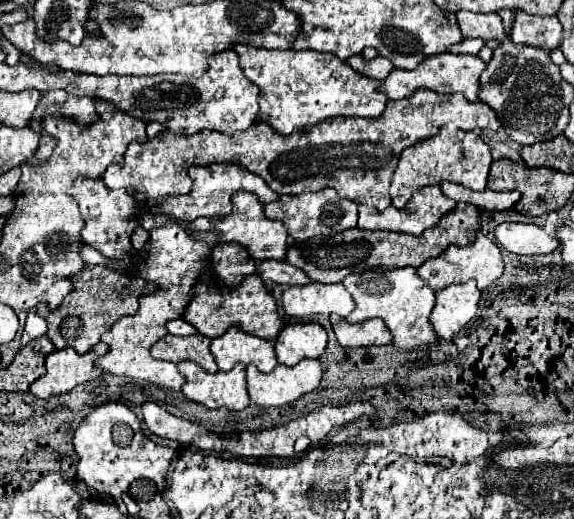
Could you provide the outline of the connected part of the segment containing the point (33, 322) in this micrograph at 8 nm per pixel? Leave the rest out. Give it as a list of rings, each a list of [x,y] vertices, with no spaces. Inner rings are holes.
[[[29,310],[27,312],[27,322],[25,322],[25,330],[21,334],[21,344],[29,344],[31,340],[37,340],[39,336],[47,334],[47,322],[35,312],[35,310]]]

